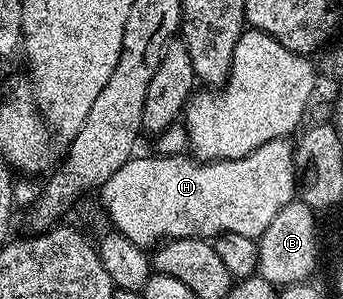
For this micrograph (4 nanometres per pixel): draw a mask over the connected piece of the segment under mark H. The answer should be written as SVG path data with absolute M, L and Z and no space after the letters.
M276 138L275 140L267 140L267 144L255 148L247 156L242 158L221 158L218 162L194 160L189 156L152 156L153 158L134 156L127 160L127 164L123 164L123 168L119 168L119 172L115 172L115 176L111 176L111 180L107 180L101 185L99 197L101 197L102 204L105 205L103 210L108 221L119 232L123 232L123 236L127 236L127 240L131 240L137 246L153 248L171 238L204 238L212 240L217 235L226 234L227 232L239 232L239 236L247 236L257 240L260 239L263 232L267 232L267 224L271 224L271 220L275 220L275 216L279 216L282 208L287 203L294 201L295 195L298 193L297 164L293 161L294 149L294 143L289 138Z

